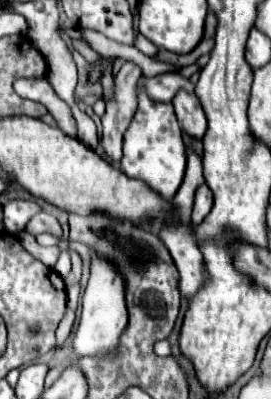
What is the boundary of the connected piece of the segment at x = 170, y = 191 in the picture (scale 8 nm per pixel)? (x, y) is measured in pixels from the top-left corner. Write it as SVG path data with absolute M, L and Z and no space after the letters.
M146 95L138 97L138 111L124 135L124 157L120 169L128 177L144 181L164 201L170 201L176 195L186 171L186 147L170 103L154 103L146 99Z

